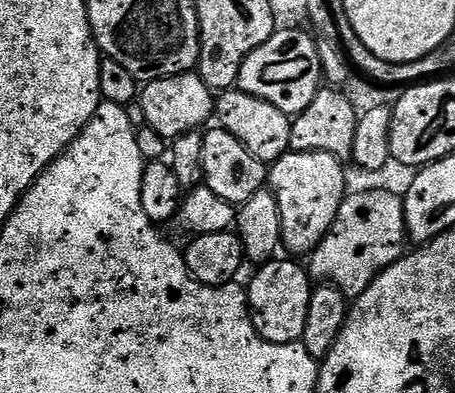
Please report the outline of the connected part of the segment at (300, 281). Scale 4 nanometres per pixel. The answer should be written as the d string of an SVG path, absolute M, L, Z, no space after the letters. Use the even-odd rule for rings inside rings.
M271 260L255 269L258 271L248 285L250 319L254 321L255 332L264 340L272 344L288 344L299 341L304 332L304 324L308 321L312 278L305 265L278 261Z

